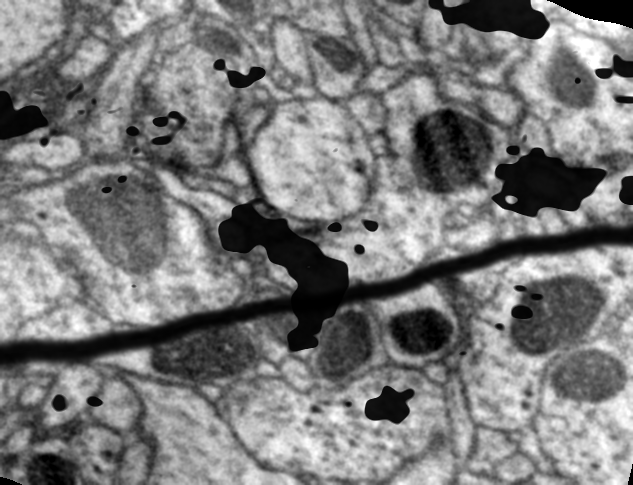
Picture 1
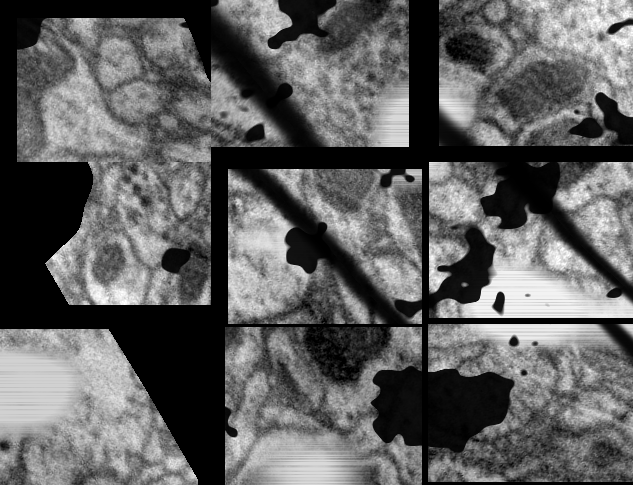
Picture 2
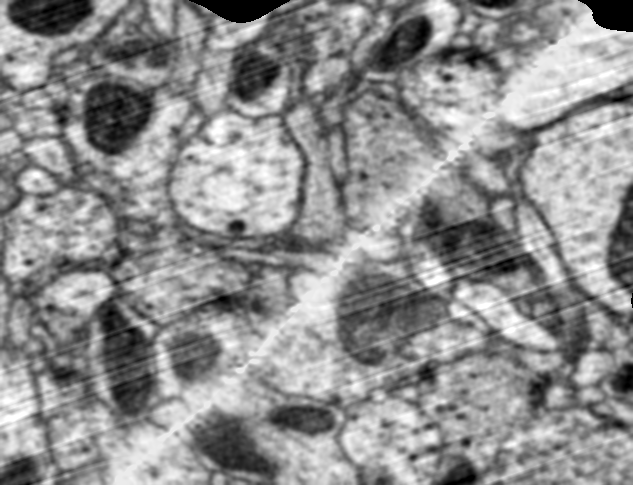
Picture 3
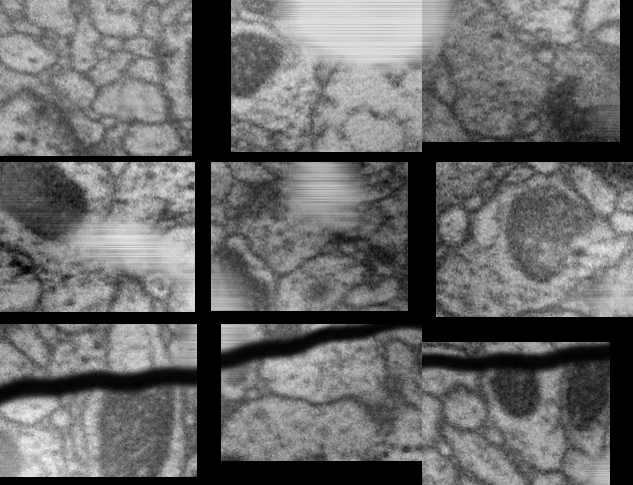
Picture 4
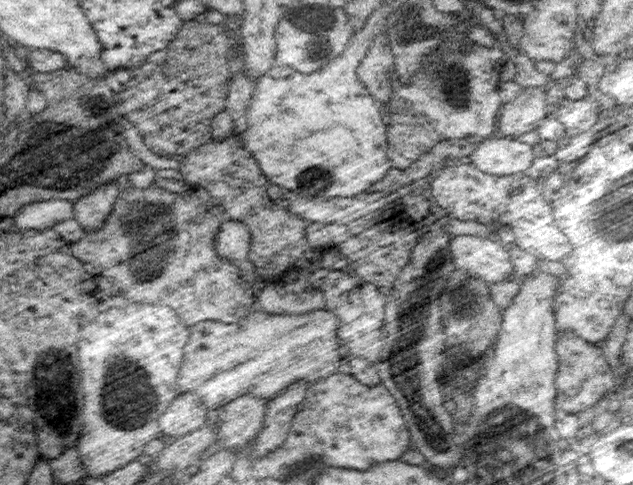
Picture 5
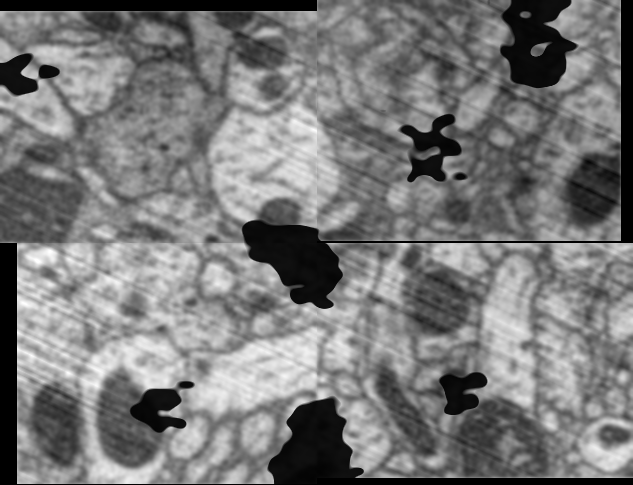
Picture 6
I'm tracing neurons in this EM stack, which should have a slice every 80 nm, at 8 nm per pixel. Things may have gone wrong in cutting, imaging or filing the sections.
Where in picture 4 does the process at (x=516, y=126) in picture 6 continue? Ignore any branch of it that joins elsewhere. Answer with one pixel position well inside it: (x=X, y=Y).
(x=77, y=88)

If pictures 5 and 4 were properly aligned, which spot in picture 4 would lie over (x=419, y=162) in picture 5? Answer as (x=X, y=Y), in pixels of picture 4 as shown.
(x=281, y=146)

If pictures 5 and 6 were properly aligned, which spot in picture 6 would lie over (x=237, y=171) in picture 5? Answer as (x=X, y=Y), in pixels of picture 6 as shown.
(x=203, y=210)

